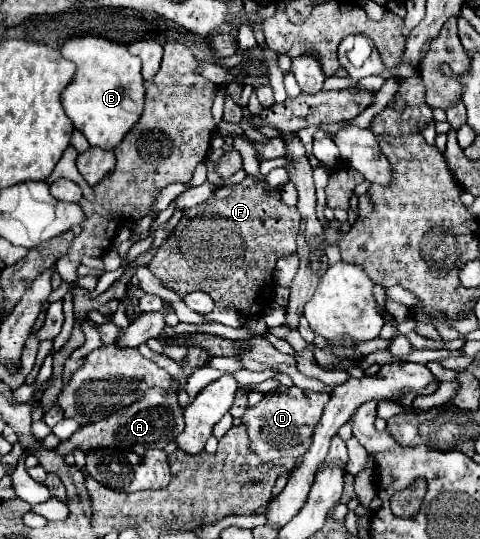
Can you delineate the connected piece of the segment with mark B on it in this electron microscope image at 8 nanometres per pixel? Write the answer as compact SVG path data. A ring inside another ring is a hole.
M102 37L70 39L62 45L62 55L76 63L76 75L62 93L66 115L92 147L114 149L142 117L144 79L140 75L140 59L130 55L124 45Z

